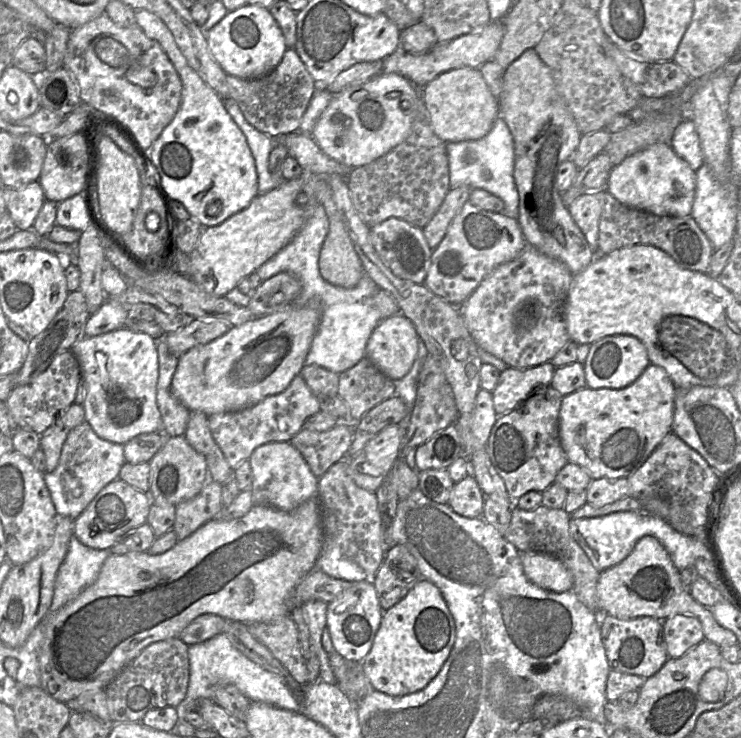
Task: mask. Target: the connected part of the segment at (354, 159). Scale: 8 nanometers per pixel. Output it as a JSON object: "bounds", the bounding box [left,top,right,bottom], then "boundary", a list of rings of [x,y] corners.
{"bounds":[311,73,420,168],"boundary":[[[380,73],[358,86],[333,95],[311,136],[330,158],[350,168],[367,165],[387,154],[410,134],[419,113],[420,90],[398,74]]]}

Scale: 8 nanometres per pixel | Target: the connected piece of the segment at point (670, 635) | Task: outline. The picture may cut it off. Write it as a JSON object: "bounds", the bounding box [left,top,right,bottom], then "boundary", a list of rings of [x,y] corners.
{"bounds":[663,614,704,658],"boundary":[[[676,614],[663,621],[664,640],[670,658],[679,658],[704,639],[700,621],[693,615]]]}

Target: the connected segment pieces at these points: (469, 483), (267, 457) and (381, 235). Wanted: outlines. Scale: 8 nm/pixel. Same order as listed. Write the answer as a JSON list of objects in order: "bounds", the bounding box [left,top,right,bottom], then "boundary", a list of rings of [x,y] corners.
[{"bounds":[448,474,485,518],"boundary":[[[469,474],[454,485],[448,505],[463,517],[480,518],[484,510],[485,498],[477,481]]]},{"bounds":[248,442,318,512],"boundary":[[[269,442],[257,447],[248,461],[252,471],[254,505],[290,512],[304,501],[318,497],[318,478],[300,452],[290,442]]]},{"bounds":[370,218,433,284],"boundary":[[[389,218],[370,227],[370,232],[377,254],[395,276],[416,284],[424,284],[433,249],[429,247],[421,228],[401,219]]]}]

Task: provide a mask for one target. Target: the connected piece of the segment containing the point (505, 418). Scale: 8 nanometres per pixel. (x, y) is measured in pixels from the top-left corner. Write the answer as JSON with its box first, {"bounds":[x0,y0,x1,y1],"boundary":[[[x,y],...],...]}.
{"bounds":[486,385,568,501],"boundary":[[[551,385],[537,389],[517,408],[499,415],[491,430],[486,445],[489,458],[515,501],[530,491],[543,493],[568,463],[559,436],[562,399]]]}

